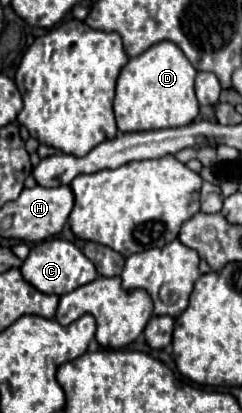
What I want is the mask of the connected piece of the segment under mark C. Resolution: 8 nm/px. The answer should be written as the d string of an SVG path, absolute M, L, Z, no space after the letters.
M51 238L51 240L37 242L31 248L27 260L23 262L21 274L39 292L57 294L57 296L63 296L63 294L67 294L67 292L83 286L83 284L89 284L99 276L95 266L93 266L93 262L73 242L63 240L63 238Z

